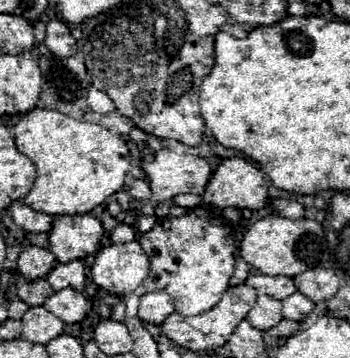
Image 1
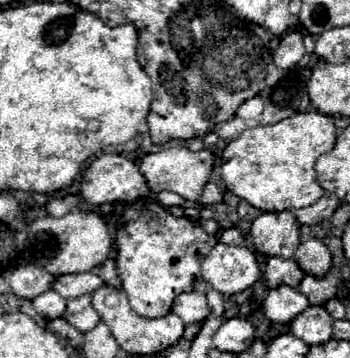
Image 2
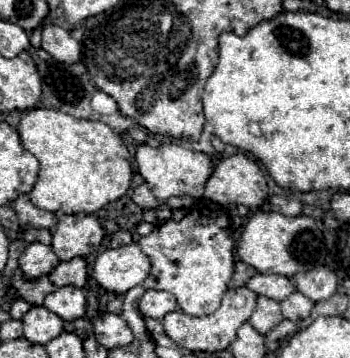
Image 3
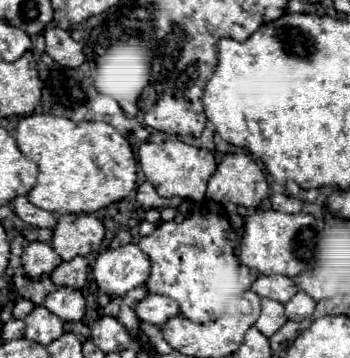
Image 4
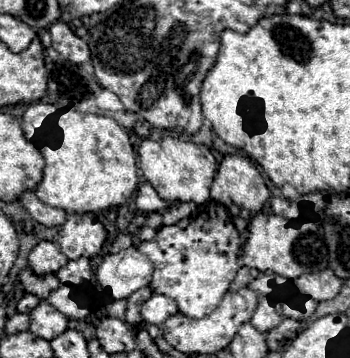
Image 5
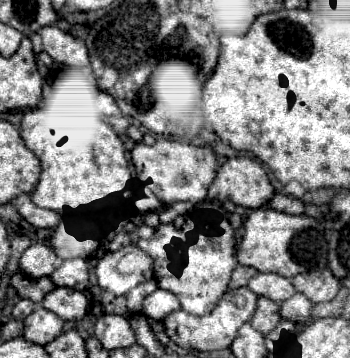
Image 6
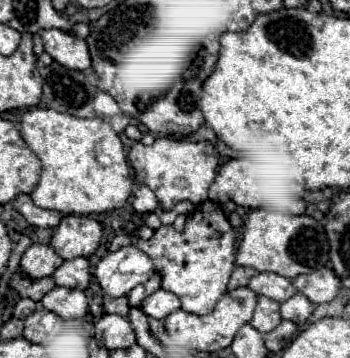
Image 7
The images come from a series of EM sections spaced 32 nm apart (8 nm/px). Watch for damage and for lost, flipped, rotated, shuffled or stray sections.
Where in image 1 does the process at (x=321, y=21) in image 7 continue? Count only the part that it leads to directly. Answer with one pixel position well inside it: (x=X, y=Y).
(x=307, y=96)

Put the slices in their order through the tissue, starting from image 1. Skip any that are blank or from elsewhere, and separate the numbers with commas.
1, 2, 3, 4, 5, 6, 7

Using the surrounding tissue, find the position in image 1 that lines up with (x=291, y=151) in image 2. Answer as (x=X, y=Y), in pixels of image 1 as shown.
(x=59, y=153)

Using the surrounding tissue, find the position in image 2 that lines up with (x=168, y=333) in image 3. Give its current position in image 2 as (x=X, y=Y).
(x=178, y=337)

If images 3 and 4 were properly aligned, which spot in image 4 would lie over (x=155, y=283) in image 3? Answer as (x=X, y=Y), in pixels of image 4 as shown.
(x=154, y=287)

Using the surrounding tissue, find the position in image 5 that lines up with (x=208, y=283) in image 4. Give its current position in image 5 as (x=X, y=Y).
(x=207, y=281)

